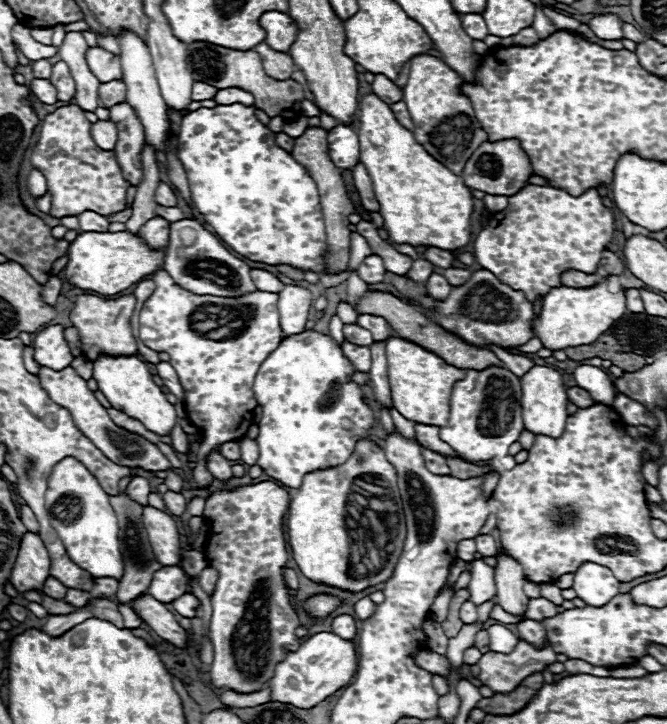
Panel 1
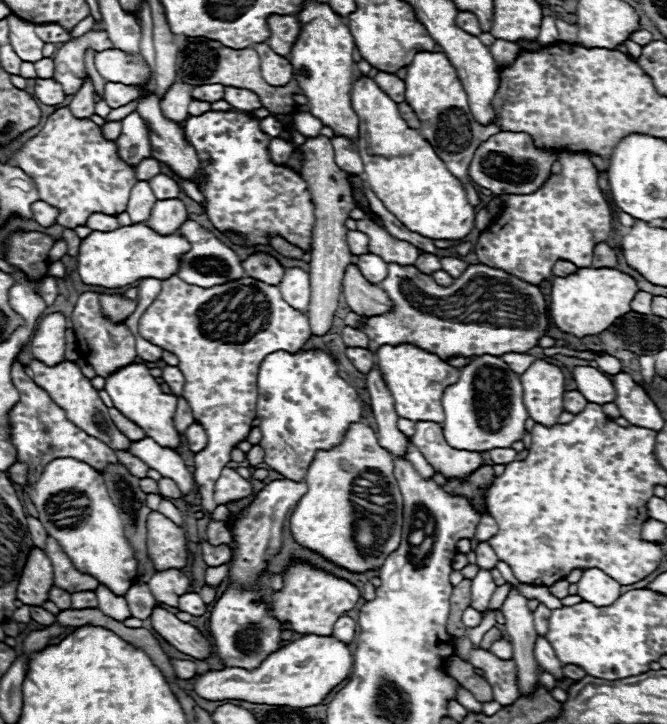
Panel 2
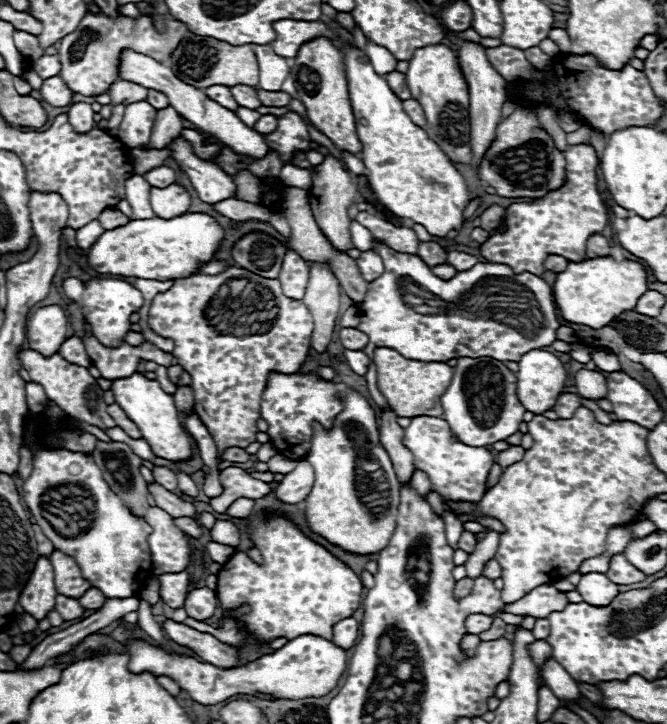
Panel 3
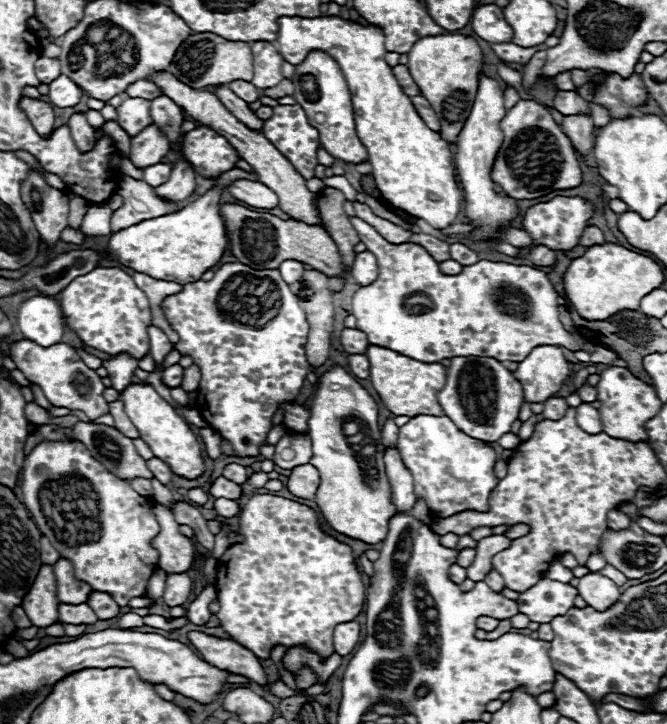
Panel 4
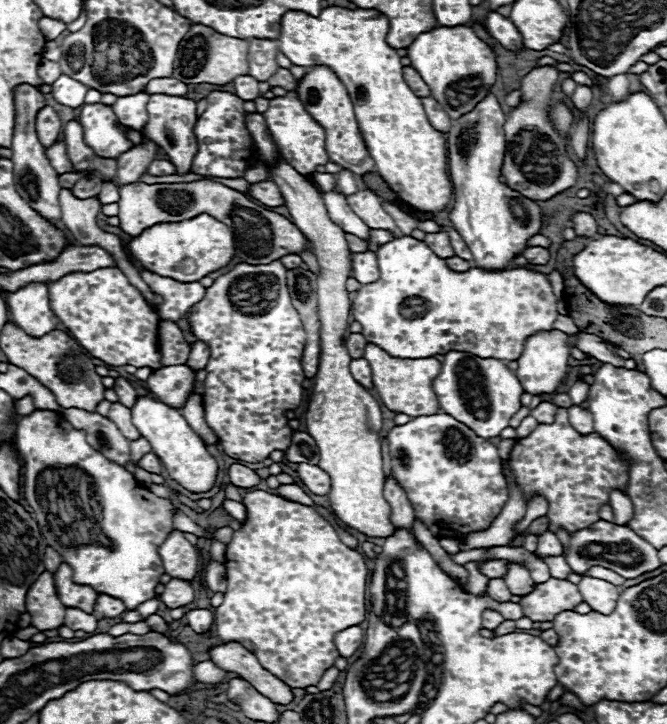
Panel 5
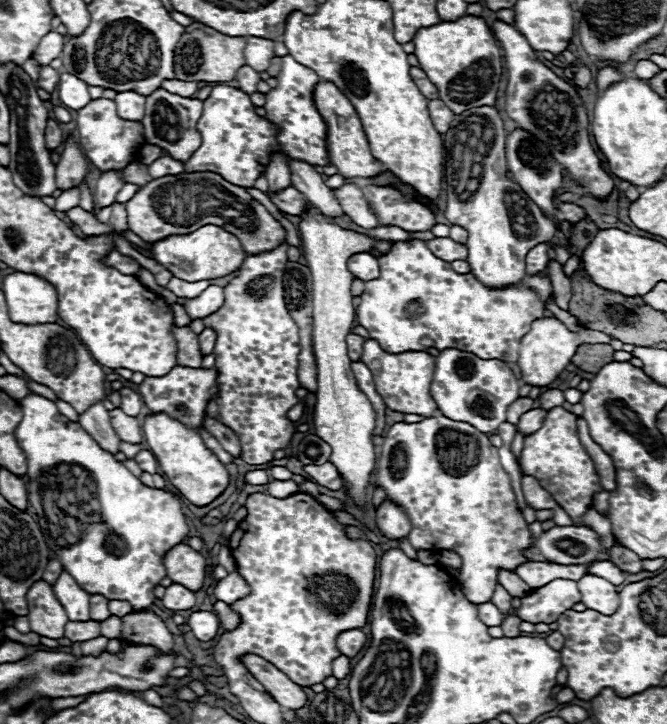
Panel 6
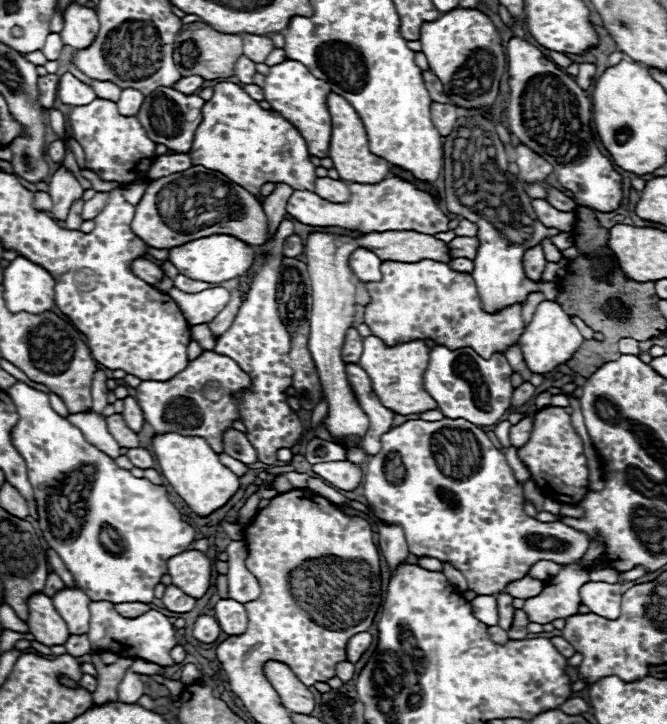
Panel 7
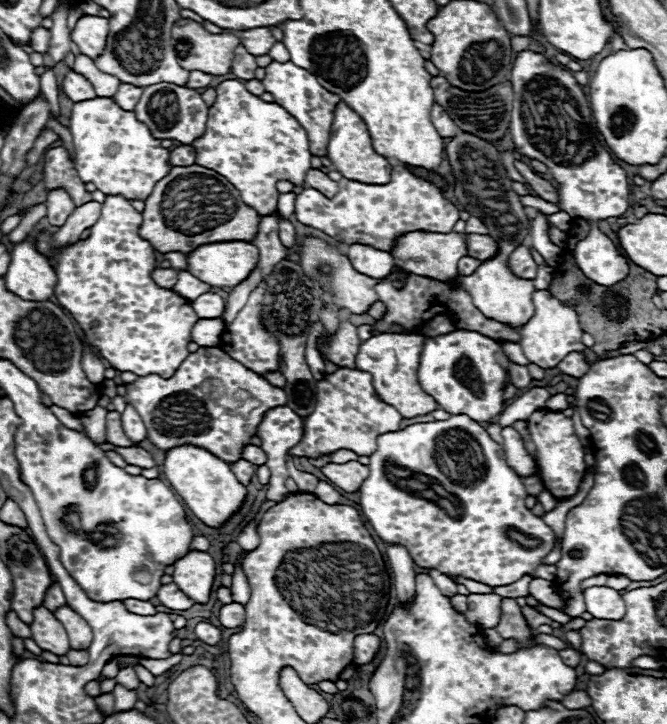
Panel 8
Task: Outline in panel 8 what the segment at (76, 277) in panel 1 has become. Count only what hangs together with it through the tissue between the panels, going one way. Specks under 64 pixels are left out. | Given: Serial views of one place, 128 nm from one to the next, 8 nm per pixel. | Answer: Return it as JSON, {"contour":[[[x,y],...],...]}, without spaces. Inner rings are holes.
{"contour":[[[244,240],[198,246],[188,254],[188,270],[198,280],[216,288],[234,288],[258,264],[258,248]]]}

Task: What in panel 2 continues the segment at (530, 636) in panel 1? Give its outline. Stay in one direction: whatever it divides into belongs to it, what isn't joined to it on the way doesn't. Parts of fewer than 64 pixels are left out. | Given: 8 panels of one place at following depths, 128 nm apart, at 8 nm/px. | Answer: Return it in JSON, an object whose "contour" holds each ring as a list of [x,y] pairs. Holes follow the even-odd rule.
{"contour":[[[538,636],[536,638],[536,646],[534,646],[534,656],[542,668],[542,672],[550,672],[556,680],[562,680],[564,678],[564,672],[562,672],[562,664],[560,660],[556,658],[552,646],[548,644],[546,638]]]}

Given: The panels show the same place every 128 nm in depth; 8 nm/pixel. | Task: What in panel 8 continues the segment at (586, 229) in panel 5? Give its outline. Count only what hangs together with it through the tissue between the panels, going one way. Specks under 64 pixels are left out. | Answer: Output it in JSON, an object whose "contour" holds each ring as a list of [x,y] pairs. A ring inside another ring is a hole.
{"contour":[[[516,160],[514,162],[514,166],[516,166],[516,170],[526,178],[526,182],[532,186],[532,190],[540,196],[540,198],[544,198],[546,202],[554,202],[554,204],[558,204],[558,196],[556,196],[556,188],[548,182],[548,180],[544,180],[544,178],[540,178],[530,166],[526,166],[524,162],[520,162],[520,160]]]}

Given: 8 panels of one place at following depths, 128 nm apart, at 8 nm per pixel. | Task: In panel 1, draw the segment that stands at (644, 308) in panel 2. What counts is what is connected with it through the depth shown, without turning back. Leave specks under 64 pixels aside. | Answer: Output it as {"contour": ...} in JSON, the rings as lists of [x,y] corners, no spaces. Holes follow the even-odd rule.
{"contour":[[[636,288],[626,290],[626,308],[630,312],[644,312],[644,302],[640,298],[640,290],[636,290]]]}

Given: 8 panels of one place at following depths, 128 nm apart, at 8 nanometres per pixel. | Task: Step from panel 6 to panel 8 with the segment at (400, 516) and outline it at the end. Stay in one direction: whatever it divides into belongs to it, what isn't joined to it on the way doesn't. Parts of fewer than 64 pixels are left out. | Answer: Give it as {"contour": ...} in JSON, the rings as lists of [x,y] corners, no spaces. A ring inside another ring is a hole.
{"contour":[[[388,546],[385,552],[388,560],[387,565],[393,574],[393,586],[396,590],[396,596],[400,604],[406,604],[414,600],[416,596],[416,584],[414,584],[414,562],[406,548],[402,546]]]}

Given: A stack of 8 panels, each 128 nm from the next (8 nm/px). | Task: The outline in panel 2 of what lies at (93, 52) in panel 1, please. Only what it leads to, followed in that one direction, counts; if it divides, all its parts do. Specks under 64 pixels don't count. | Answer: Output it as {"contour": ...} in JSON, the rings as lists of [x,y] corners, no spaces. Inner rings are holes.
{"contour":[[[110,48],[96,54],[96,70],[106,82],[122,84],[146,84],[152,78],[152,70],[146,60],[138,60],[132,54],[126,54],[118,48]]]}

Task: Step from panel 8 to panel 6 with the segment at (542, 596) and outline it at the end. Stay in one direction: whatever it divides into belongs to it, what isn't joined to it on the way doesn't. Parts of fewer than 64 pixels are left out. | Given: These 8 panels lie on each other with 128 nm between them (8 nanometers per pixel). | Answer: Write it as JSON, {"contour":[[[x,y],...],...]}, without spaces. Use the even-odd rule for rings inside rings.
{"contour":[[[500,570],[500,576],[498,576],[498,582],[510,592],[510,596],[514,598],[522,598],[526,596],[526,592],[530,592],[530,586],[514,572],[508,572],[508,570]]]}

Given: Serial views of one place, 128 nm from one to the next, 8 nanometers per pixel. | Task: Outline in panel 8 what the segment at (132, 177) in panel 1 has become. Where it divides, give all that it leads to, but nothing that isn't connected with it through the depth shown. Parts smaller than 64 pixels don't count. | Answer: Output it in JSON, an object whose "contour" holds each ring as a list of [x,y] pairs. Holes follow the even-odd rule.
{"contour":[[[120,84],[118,92],[112,96],[112,100],[120,106],[120,108],[126,108],[126,110],[134,110],[138,100],[142,96],[142,88],[138,86],[132,86],[132,84]]]}

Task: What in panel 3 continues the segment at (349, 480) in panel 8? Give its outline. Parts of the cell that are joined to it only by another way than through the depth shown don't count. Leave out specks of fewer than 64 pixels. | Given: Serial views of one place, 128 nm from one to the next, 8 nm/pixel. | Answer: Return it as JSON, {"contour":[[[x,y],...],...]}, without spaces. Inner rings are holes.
{"contour":[[[304,460],[294,468],[294,472],[288,472],[284,476],[284,480],[276,488],[276,496],[282,502],[298,504],[298,502],[304,502],[308,498],[308,494],[312,490],[312,484],[314,484],[314,470]]]}

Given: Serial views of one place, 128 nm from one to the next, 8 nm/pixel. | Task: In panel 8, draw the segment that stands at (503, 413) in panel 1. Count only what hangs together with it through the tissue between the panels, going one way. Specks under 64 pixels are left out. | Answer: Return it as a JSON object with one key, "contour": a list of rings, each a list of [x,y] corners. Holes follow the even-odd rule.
{"contour":[[[452,330],[424,340],[418,380],[446,412],[490,422],[504,410],[502,394],[508,384],[508,360],[496,340],[470,330]]]}

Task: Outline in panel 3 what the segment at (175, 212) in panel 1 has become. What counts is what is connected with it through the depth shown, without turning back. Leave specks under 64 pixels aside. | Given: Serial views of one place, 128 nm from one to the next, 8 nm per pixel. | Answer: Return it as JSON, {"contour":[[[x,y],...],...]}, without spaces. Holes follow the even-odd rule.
{"contour":[[[134,174],[130,180],[126,180],[126,200],[132,206],[134,218],[150,218],[154,216],[154,210],[150,206],[150,184]]]}

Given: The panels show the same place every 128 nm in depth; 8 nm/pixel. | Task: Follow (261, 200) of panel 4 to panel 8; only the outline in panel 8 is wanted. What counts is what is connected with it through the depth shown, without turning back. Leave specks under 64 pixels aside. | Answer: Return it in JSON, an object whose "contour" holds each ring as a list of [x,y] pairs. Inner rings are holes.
{"contour":[[[394,166],[392,168],[392,180],[388,184],[362,184],[362,182],[356,182],[356,180],[340,178],[338,180],[338,192],[336,192],[334,198],[326,198],[322,192],[318,192],[314,188],[306,188],[304,192],[298,194],[294,212],[296,212],[296,218],[302,224],[318,228],[338,242],[370,244],[372,248],[382,248],[384,252],[392,252],[392,244],[396,242],[396,238],[406,234],[406,232],[450,232],[454,228],[456,220],[458,220],[458,214],[460,214],[456,204],[452,204],[440,192],[440,188],[436,188],[428,180],[414,176],[406,166]]]}

